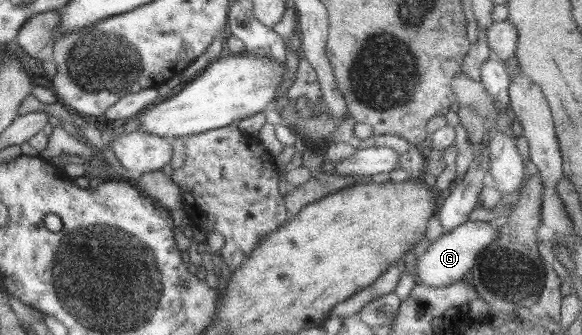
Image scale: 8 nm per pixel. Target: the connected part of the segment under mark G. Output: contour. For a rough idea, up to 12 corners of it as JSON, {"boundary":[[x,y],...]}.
{"boundary":[[469,221],[416,258],[415,284],[460,281],[497,238],[491,223]]}

